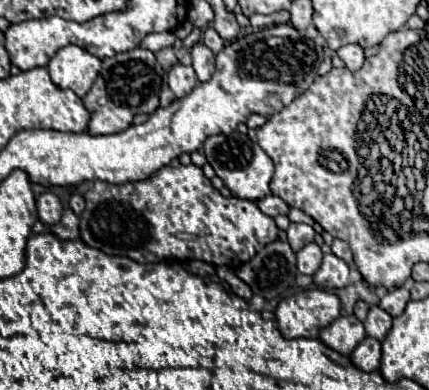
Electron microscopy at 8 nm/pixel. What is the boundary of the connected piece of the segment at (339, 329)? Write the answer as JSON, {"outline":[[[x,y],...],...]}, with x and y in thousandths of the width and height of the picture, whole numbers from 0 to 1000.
{"outline":[[[790,813],[767,838],[758,838],[744,859],[744,869],[762,890],[800,910],[818,910],[823,895],[837,885],[837,874],[846,874],[846,864],[851,864],[846,828],[832,823],[828,813]]]}

